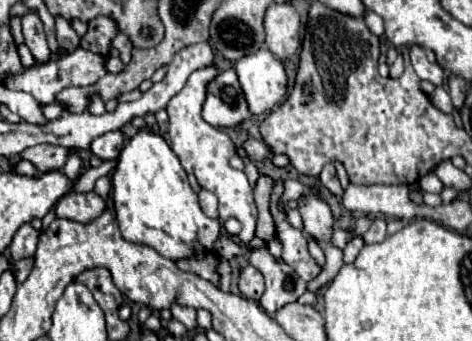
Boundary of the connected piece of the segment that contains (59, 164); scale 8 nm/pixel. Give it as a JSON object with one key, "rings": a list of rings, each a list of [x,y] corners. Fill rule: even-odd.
{"rings":[[[39,144],[23,150],[19,154],[23,160],[29,160],[41,174],[51,170],[63,170],[67,160],[67,148],[51,146],[51,144]]]}

